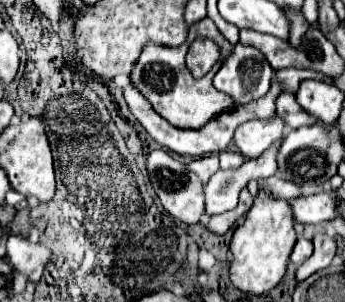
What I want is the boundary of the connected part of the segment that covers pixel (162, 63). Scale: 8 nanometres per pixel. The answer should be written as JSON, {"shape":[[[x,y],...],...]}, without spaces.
{"shape":[[[206,17],[206,19],[196,21],[192,25],[186,43],[182,43],[178,47],[166,47],[166,45],[156,45],[156,43],[146,43],[146,47],[140,53],[140,59],[136,61],[136,65],[134,65],[132,73],[130,73],[132,85],[150,101],[150,105],[154,107],[154,111],[158,115],[162,115],[168,123],[172,123],[174,127],[180,127],[180,129],[200,129],[212,117],[216,117],[216,115],[232,109],[232,105],[234,105],[234,101],[230,99],[230,95],[220,93],[218,89],[212,87],[212,73],[216,73],[218,65],[214,65],[212,71],[208,75],[204,75],[202,79],[194,79],[190,75],[190,71],[186,69],[186,63],[184,63],[186,51],[192,45],[192,41],[196,41],[198,37],[212,39],[220,47],[220,55],[226,55],[226,53],[232,51],[232,45],[226,43],[226,39],[214,27],[212,19]]]}

